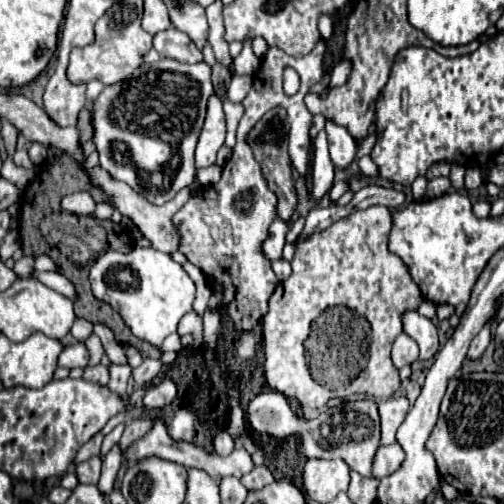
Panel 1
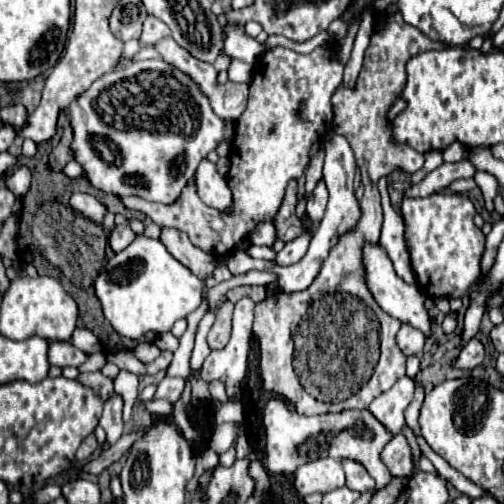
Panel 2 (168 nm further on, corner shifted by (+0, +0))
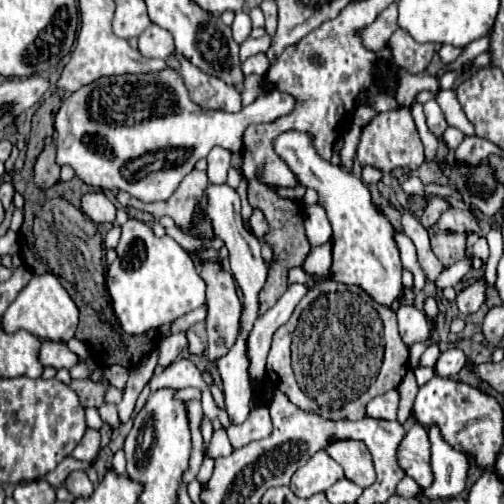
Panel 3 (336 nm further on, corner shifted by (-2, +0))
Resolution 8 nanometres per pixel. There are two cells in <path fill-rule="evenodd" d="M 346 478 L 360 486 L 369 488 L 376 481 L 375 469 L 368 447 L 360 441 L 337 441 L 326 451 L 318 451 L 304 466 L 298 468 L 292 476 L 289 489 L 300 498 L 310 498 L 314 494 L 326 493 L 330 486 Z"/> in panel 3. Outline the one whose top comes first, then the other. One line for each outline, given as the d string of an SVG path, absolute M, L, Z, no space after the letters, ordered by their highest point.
M337 441L325 452L342 466L345 478L360 488L369 488L376 481L372 455L363 442Z
M318 451L304 466L296 470L289 489L300 498L310 498L314 494L326 493L330 486L343 478L345 475L342 466L325 451Z

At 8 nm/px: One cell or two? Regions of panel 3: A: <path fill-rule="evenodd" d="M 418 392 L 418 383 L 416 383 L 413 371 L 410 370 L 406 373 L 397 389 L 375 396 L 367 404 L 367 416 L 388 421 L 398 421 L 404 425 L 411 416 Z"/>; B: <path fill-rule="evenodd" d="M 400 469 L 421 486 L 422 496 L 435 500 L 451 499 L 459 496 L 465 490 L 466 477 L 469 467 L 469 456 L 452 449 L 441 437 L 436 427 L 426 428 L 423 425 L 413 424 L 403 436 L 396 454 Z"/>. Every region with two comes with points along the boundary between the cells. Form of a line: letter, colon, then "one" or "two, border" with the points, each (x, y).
A: two, border (397, 389), (399, 393), (397, 420)
B: two, border (427, 429), (430, 452), (428, 465), (431, 470), (432, 479), (428, 485), (421, 488)

